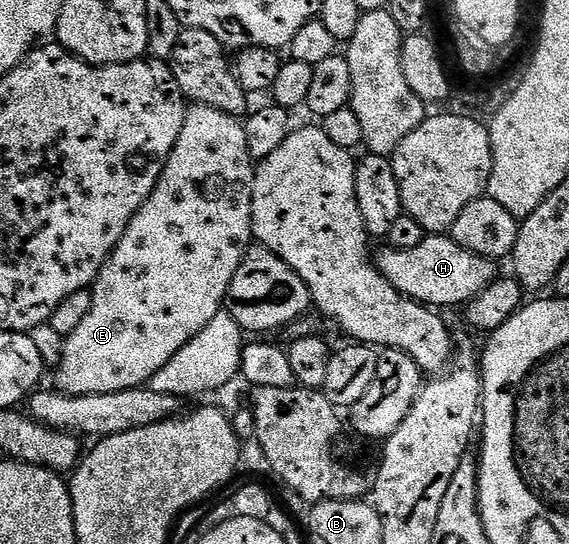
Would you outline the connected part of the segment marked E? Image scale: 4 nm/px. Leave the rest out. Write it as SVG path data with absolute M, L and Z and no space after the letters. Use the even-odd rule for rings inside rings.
M199 105L189 106L184 113L182 133L178 133L178 141L174 149L164 160L150 197L138 209L126 233L122 233L118 245L102 265L96 282L90 288L92 304L89 305L88 312L77 321L76 328L69 333L68 340L60 351L60 364L56 367L55 390L63 391L66 395L97 395L98 393L118 393L151 384L154 373L158 373L158 369L162 369L162 365L166 365L166 361L170 361L170 357L174 357L174 353L178 353L178 349L182 349L186 341L202 333L206 321L210 321L225 306L230 281L234 281L234 273L238 273L238 265L244 259L244 254L248 252L249 247L253 246L252 190L255 176L254 160L250 157L250 149L246 149L246 129L243 122L237 116L227 115L218 109Z

